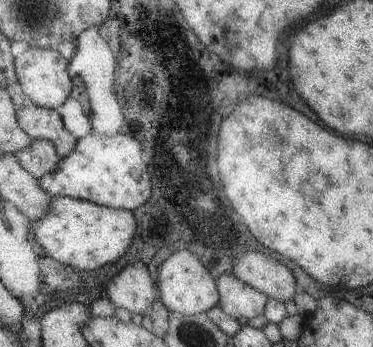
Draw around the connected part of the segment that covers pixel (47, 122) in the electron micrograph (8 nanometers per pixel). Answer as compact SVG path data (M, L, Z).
M23 106L17 110L21 127L33 140L51 140L58 149L61 158L66 158L76 146L78 137L74 136L62 120L62 115L56 109L38 106Z

